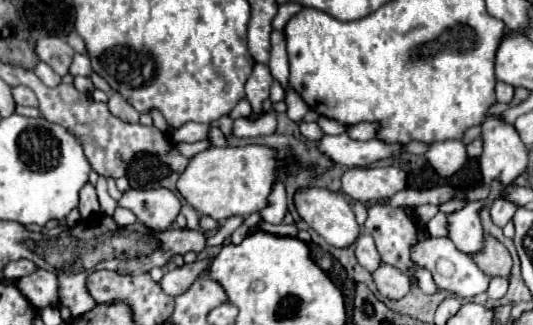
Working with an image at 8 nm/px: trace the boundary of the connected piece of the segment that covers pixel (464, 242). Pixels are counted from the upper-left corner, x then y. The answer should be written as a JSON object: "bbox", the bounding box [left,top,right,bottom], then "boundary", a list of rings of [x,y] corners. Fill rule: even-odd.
{"bbox":[449,202,485,256],"boundary":[[[467,202],[463,210],[457,210],[449,216],[449,238],[457,250],[465,252],[467,256],[479,254],[485,242],[485,232],[477,216],[477,208],[479,202]]]}

